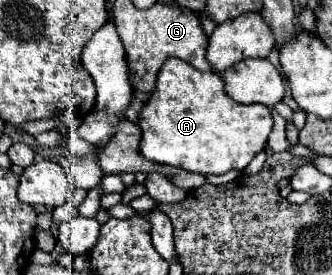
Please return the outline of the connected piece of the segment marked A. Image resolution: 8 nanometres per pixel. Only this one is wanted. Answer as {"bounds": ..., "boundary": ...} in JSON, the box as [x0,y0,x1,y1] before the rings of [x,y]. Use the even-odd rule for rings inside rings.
{"bounds":[138,58,272,174],"boundary":[[[170,58],[158,72],[158,82],[148,102],[140,110],[138,126],[142,130],[140,152],[152,162],[178,166],[198,174],[226,174],[228,170],[242,170],[266,146],[272,132],[272,116],[266,106],[238,104],[224,92],[224,82],[216,72],[200,72],[180,58]]]}

